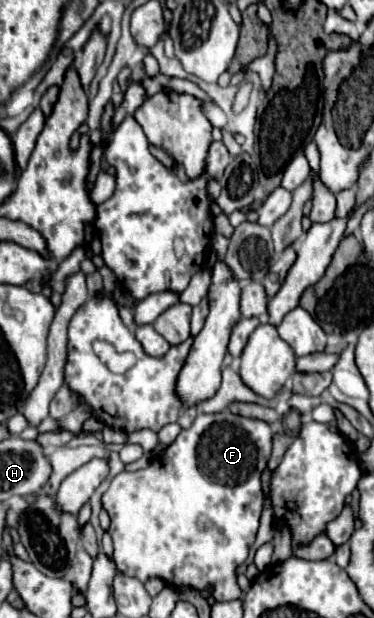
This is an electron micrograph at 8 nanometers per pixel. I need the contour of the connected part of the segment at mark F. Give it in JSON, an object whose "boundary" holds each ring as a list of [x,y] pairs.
{"boundary":[[[220,410],[214,414],[198,414],[196,422],[188,428],[182,430],[178,434],[178,438],[166,448],[166,452],[162,456],[156,456],[154,466],[152,462],[148,464],[148,468],[144,470],[136,470],[136,472],[122,472],[118,474],[110,488],[106,490],[106,494],[102,496],[102,504],[106,508],[106,512],[110,514],[110,536],[114,542],[114,562],[116,568],[124,574],[132,574],[134,578],[140,578],[142,582],[146,582],[148,578],[164,578],[164,582],[172,588],[182,588],[182,586],[190,586],[196,590],[208,590],[212,588],[212,596],[216,600],[232,600],[232,598],[240,598],[242,590],[236,584],[236,568],[242,566],[248,560],[250,548],[254,546],[256,540],[256,532],[258,532],[258,520],[260,520],[260,512],[262,512],[262,504],[264,504],[264,494],[262,494],[262,482],[260,476],[266,470],[268,458],[272,454],[272,428],[268,422],[264,420],[254,420],[254,418],[246,418],[246,416],[236,416],[230,410]]]}

